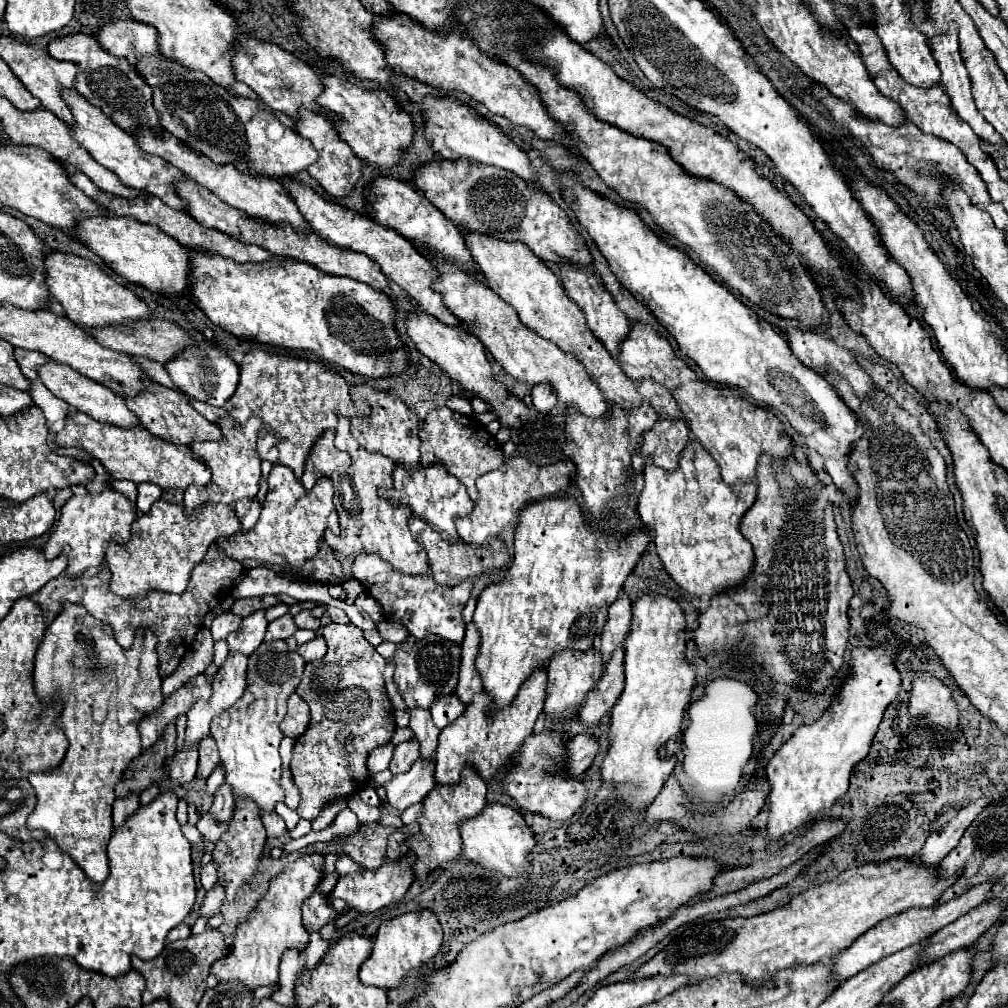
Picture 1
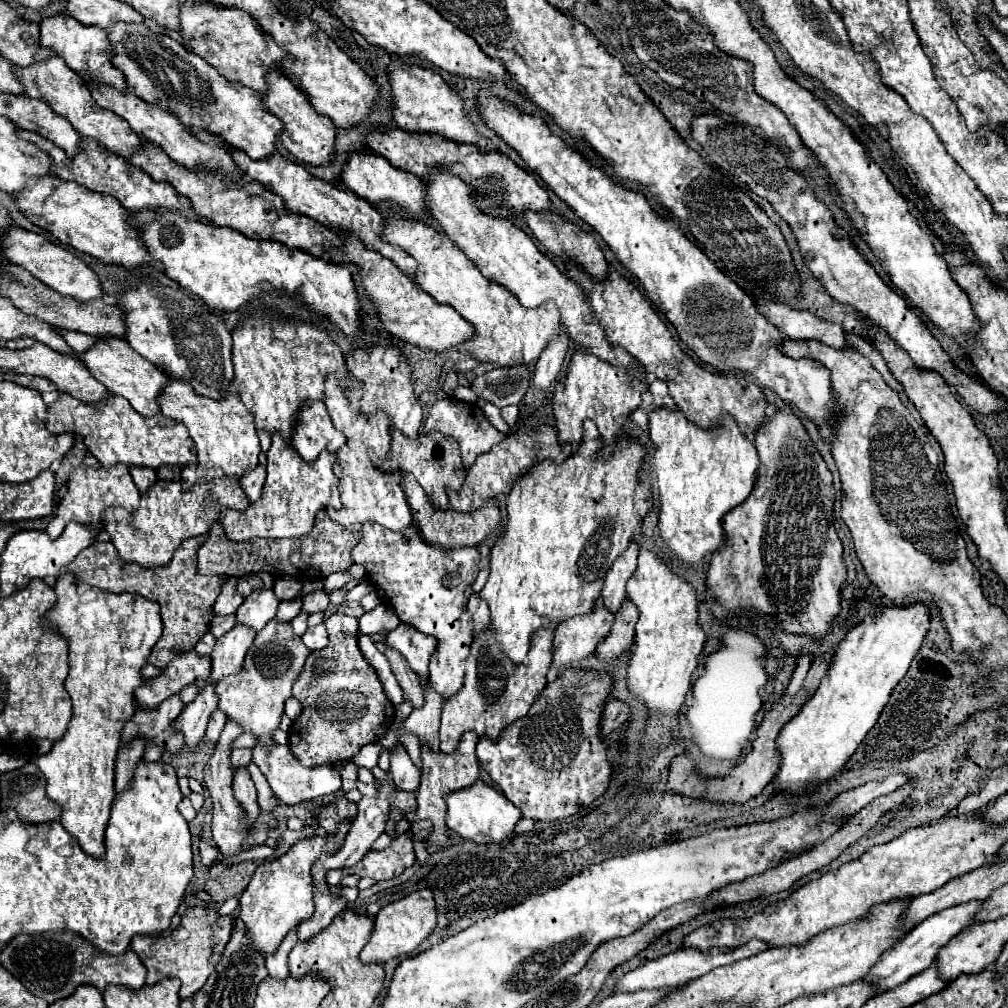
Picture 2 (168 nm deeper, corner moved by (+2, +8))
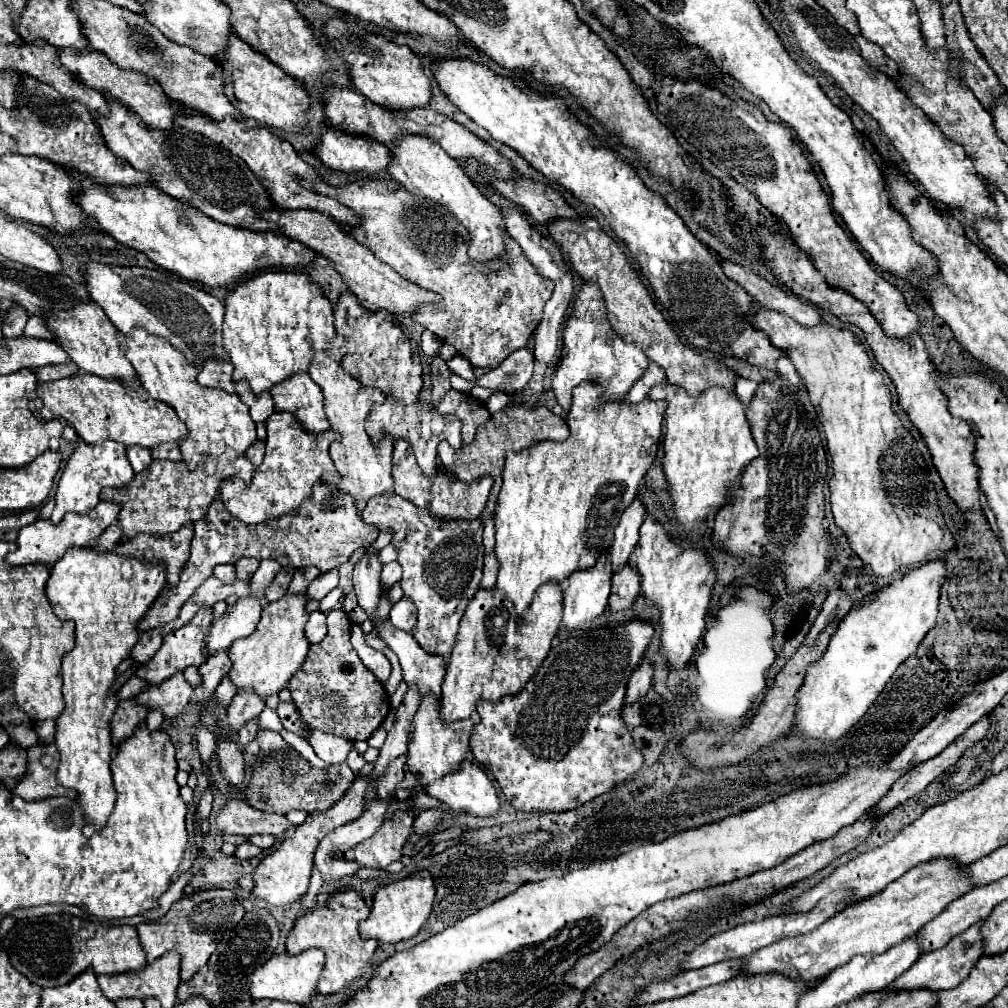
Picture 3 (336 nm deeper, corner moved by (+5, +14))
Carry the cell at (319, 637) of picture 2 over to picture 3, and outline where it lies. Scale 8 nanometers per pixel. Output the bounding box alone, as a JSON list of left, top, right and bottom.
[306,612,326,644]

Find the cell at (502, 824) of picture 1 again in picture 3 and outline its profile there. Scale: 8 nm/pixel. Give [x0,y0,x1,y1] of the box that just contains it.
[426,760,500,818]

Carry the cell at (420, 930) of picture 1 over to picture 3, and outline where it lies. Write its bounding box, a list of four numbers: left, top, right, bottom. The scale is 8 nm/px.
[360,870,436,944]

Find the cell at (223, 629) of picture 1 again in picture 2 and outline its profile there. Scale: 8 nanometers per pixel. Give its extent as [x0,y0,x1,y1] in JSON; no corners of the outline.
[215,578,243,616]

